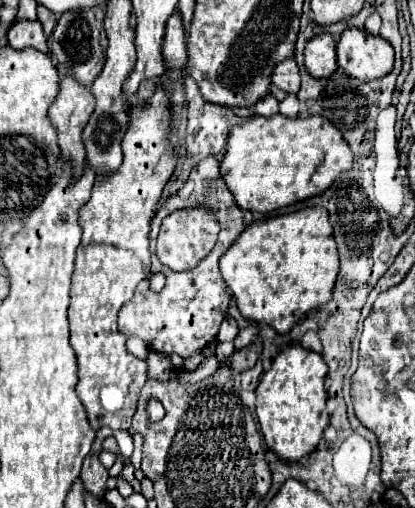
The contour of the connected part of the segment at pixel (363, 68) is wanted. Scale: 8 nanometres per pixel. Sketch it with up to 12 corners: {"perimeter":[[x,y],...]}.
{"perimeter":[[346,28],[338,66],[362,82],[394,66],[380,36]]}

